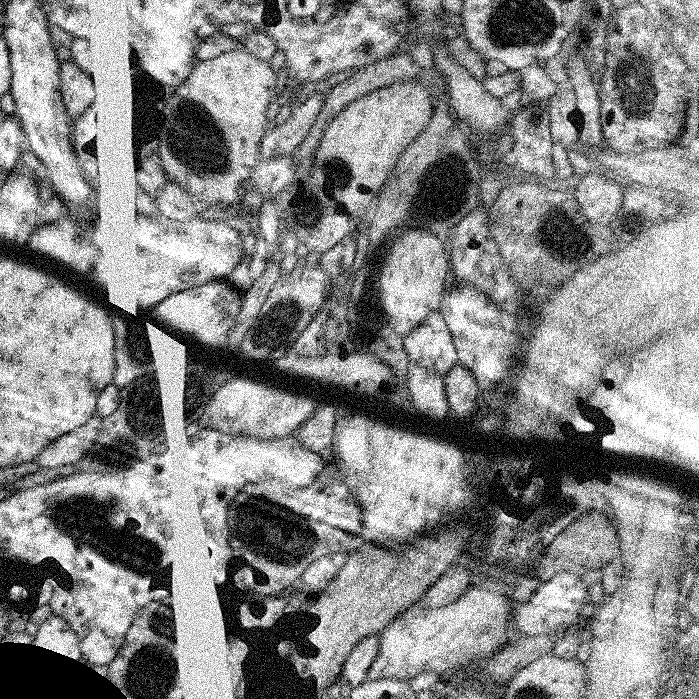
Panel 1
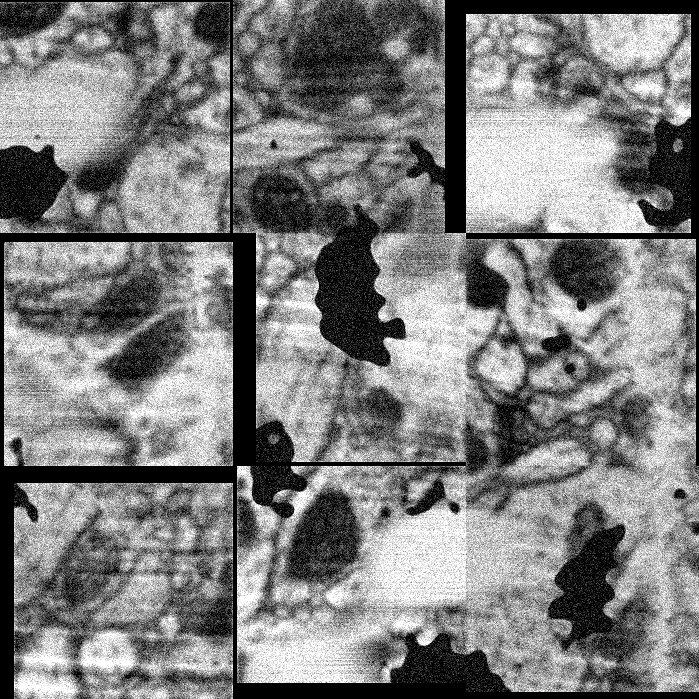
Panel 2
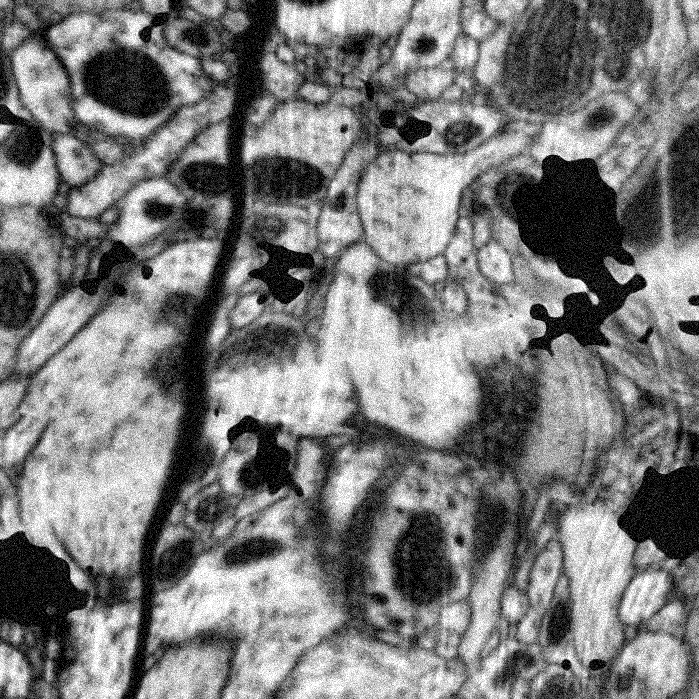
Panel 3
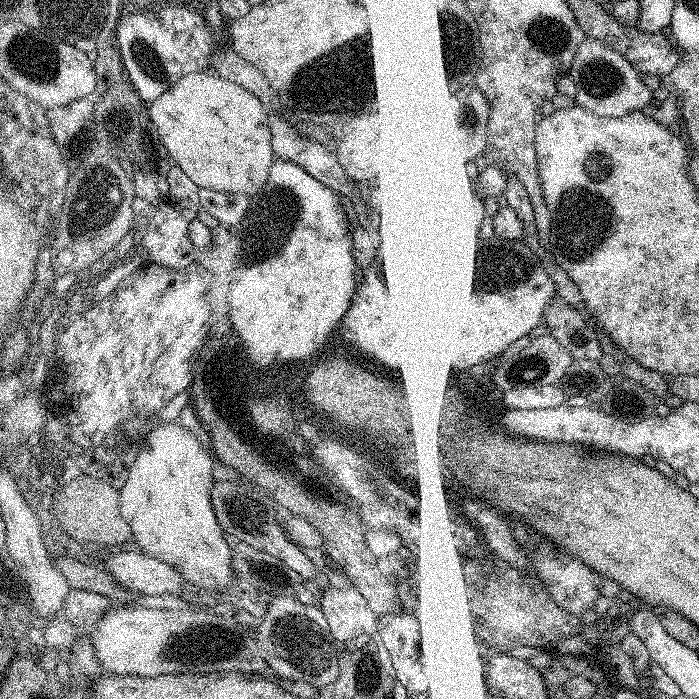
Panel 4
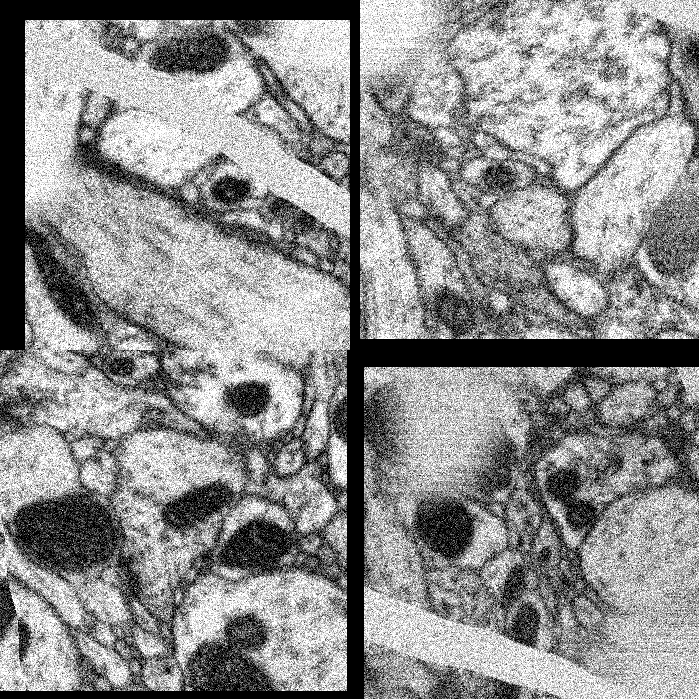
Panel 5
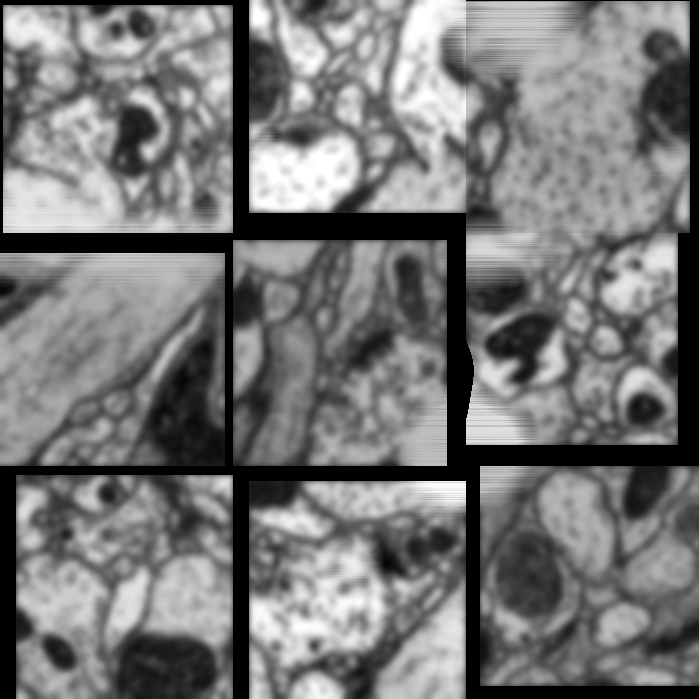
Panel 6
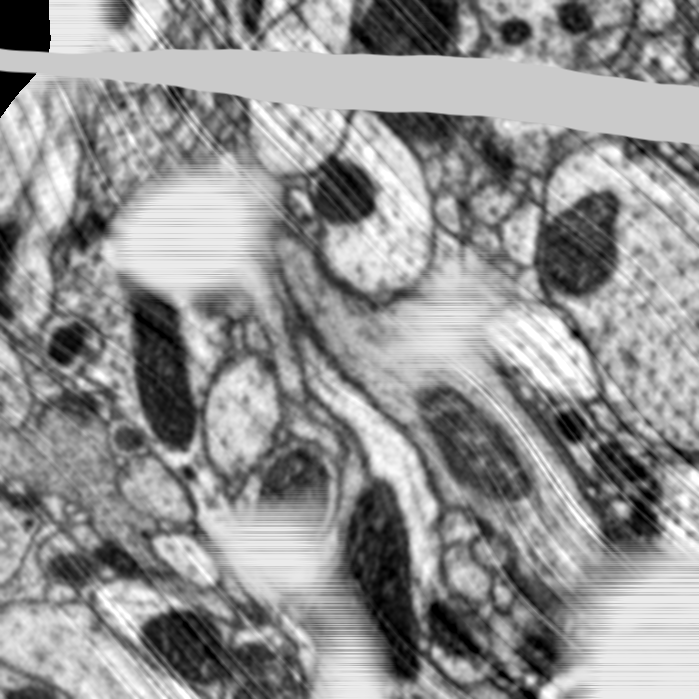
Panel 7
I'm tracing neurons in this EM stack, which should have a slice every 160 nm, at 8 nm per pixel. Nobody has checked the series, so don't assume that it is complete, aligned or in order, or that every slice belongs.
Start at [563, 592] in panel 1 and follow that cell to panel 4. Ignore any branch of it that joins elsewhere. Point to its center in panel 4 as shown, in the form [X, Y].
[141, 573]

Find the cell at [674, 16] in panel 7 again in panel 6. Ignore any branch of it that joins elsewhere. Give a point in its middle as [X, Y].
[607, 341]

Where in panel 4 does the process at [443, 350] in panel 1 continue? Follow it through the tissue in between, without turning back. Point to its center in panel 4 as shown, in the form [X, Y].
[227, 209]

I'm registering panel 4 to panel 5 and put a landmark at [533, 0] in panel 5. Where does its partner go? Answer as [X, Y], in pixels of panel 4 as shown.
[125, 269]

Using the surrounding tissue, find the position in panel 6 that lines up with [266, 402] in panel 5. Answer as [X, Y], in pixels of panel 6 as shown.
[643, 285]

